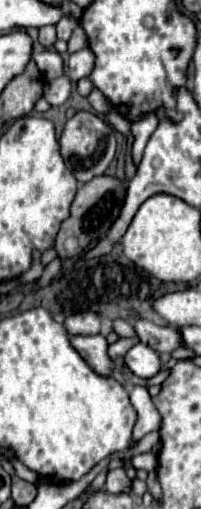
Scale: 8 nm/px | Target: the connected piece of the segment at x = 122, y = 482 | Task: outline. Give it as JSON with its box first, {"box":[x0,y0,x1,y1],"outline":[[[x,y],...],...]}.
{"box":[105,469,131,493],"outline":[[[113,469],[107,475],[105,489],[109,493],[129,493],[131,491],[131,479],[127,477],[127,471],[125,469]]]}

